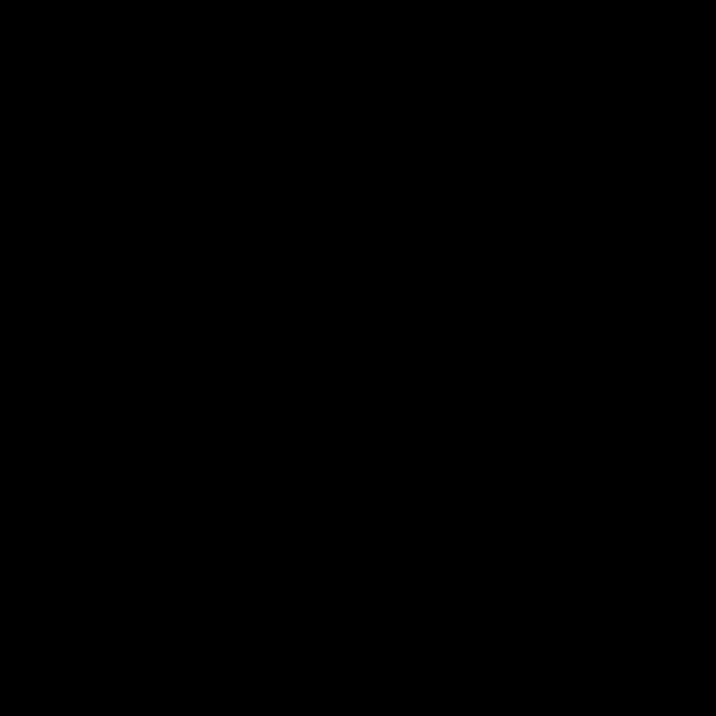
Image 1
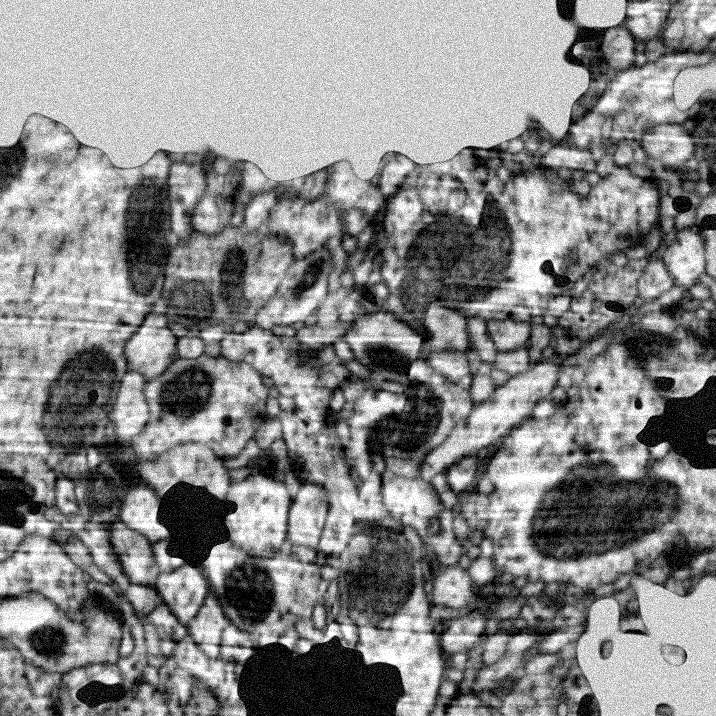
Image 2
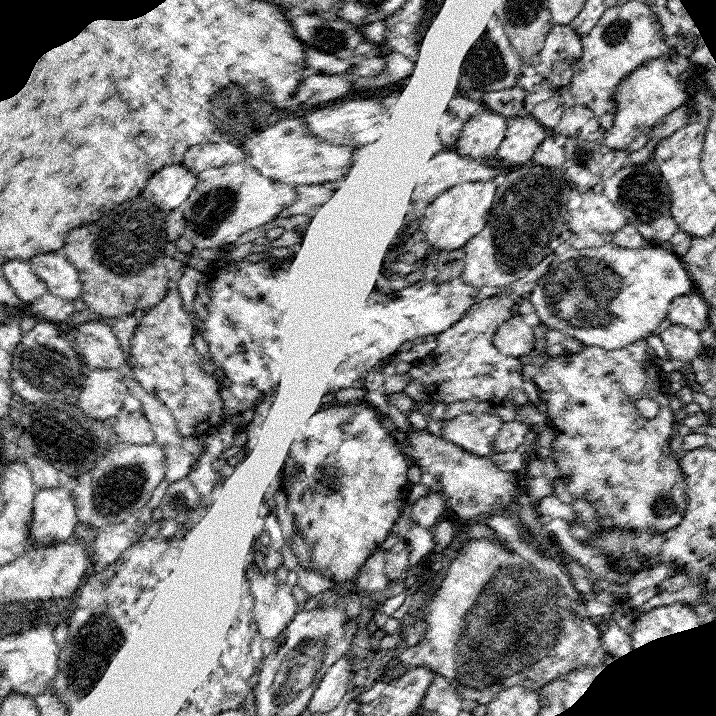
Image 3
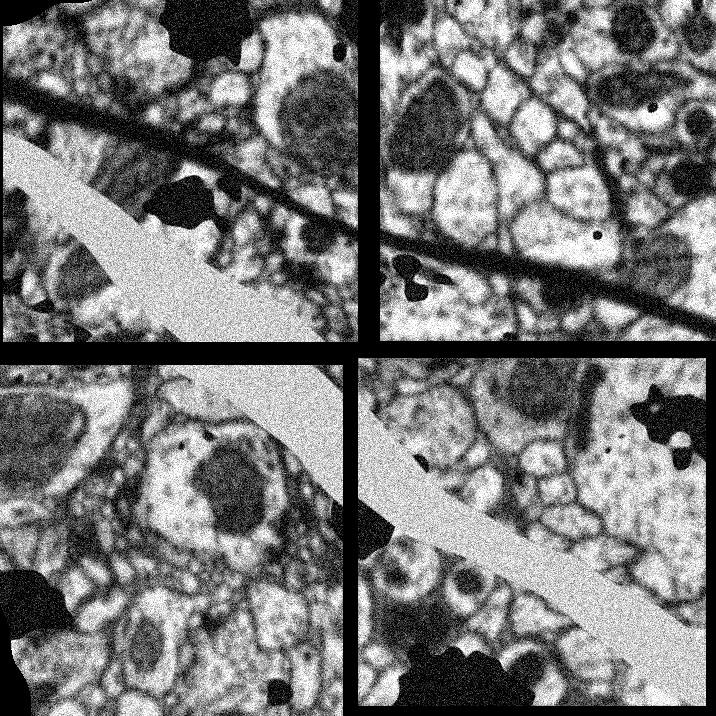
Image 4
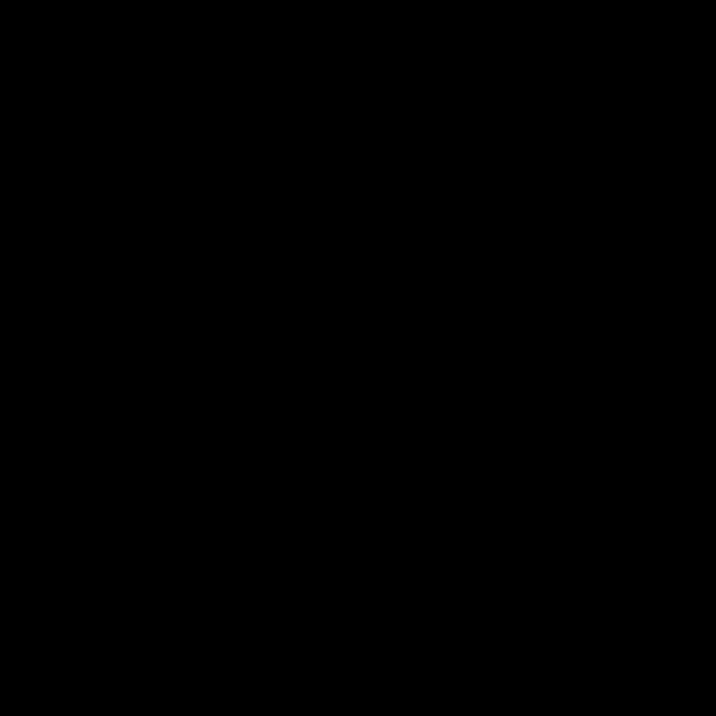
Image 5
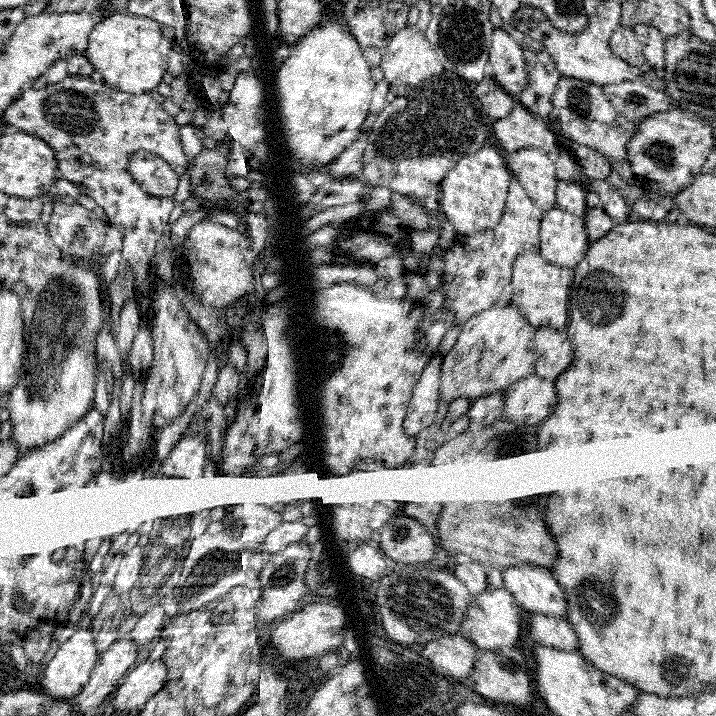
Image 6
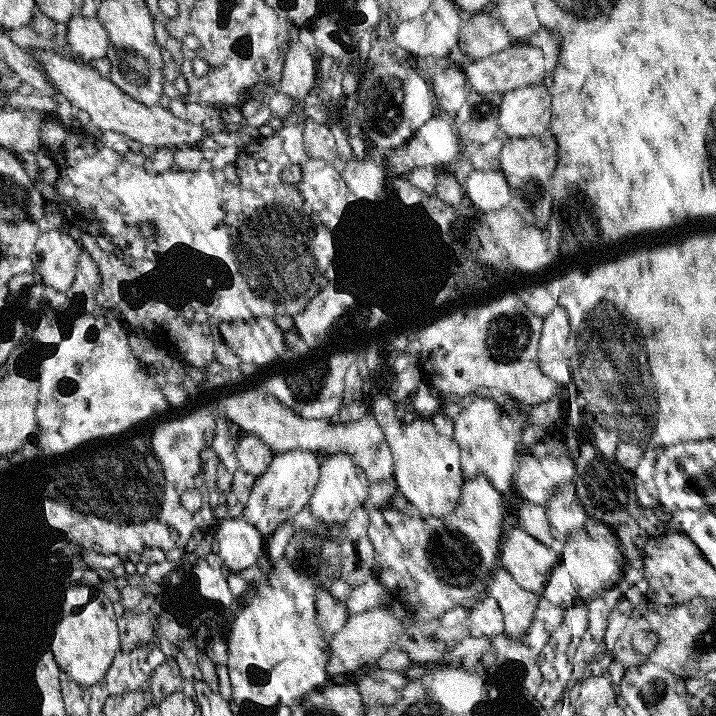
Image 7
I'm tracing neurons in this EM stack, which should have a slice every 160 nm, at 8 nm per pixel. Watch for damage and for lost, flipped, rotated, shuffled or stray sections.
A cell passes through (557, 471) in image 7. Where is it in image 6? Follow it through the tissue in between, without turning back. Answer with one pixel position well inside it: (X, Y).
(562, 236)

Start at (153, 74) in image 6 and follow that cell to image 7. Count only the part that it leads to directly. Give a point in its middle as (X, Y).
(82, 627)

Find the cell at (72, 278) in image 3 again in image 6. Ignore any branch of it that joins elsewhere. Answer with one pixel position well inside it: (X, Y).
(536, 590)

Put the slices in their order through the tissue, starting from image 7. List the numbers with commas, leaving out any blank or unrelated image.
7, 2, 4, 3, 6

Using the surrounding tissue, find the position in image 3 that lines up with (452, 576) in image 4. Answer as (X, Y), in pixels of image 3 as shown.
(62, 377)

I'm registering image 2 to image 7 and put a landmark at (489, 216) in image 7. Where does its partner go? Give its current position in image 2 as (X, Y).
(219, 247)

